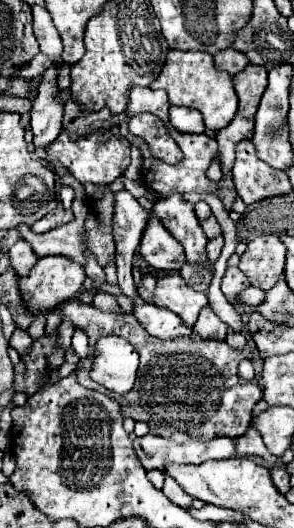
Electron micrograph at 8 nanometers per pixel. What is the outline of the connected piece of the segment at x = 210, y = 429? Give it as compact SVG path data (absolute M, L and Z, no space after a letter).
M76 300L64 302L60 306L62 316L70 318L76 328L90 334L90 350L94 342L104 334L118 334L126 338L140 354L138 380L132 392L118 396L120 412L124 418L140 420L150 426L152 434L170 438L184 444L186 438L212 440L216 436L240 438L250 428L252 408L262 398L260 384L256 380L248 382L238 374L238 364L242 360L252 360L252 348L242 350L230 348L220 340L200 340L200 338L178 338L178 340L158 340L144 332L144 328L126 314L102 312L92 304L82 304Z

